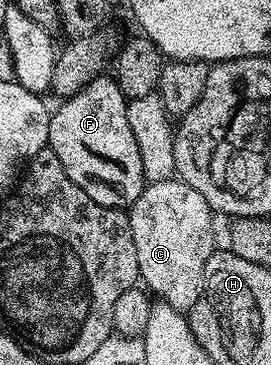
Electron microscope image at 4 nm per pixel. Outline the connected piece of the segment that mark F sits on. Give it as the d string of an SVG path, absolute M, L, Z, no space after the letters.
M99 74L60 106L51 113L48 142L70 182L86 190L96 204L127 209L140 197L146 181L142 154L138 154L138 142L130 131L130 118L126 118L128 100L115 79Z

